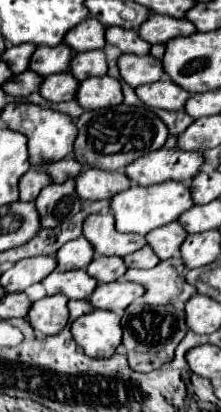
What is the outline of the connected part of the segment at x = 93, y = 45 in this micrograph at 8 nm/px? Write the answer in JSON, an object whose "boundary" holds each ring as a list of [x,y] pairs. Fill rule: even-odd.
{"boundary":[[[86,18],[82,24],[78,24],[74,30],[66,34],[64,42],[76,52],[98,50],[106,46],[104,32],[106,32],[106,26],[102,22],[98,22],[96,18]]]}

